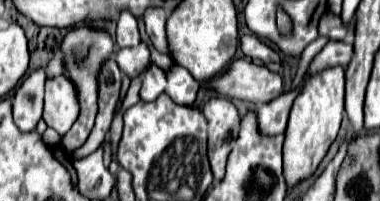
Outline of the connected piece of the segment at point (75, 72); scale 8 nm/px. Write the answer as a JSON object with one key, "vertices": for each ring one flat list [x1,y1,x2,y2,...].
{"vertices":[[77,25,69,33,65,33,65,37,61,41,61,53,63,53,63,67,65,67,63,75,69,77,69,81,75,85,77,101,79,101,79,117,73,123,73,127,67,131,67,135,63,137,63,145,83,145,83,141,87,141,87,137,93,129,93,123,95,123,97,91,99,91,97,77,99,77,103,63,113,53,113,39,103,29,95,29,89,25]]}

